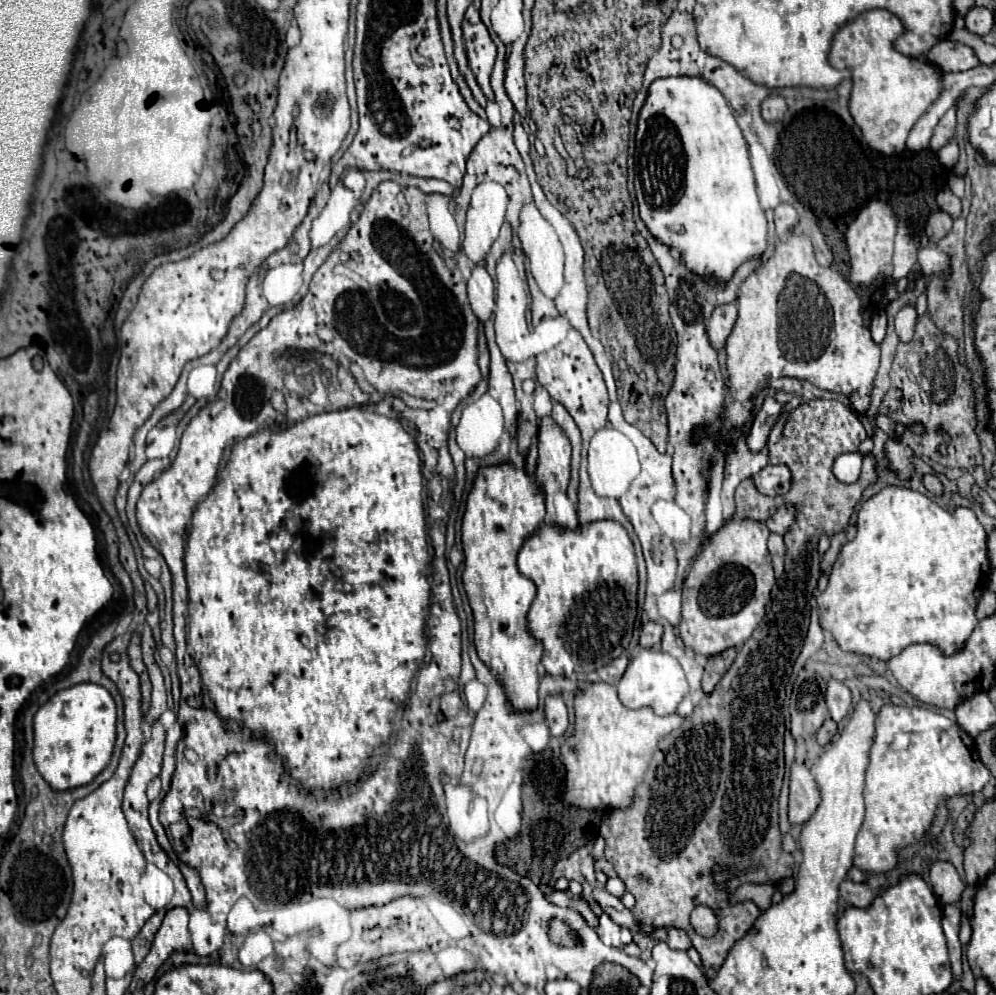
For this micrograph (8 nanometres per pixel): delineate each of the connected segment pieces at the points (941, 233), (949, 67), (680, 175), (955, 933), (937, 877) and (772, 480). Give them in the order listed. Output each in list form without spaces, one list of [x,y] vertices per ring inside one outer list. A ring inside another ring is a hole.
[[[937,209],[937,211],[933,211],[929,215],[929,221],[927,221],[925,231],[927,231],[931,243],[941,241],[949,233],[949,229],[951,229],[951,219],[945,217],[945,215],[941,215],[941,209]]]
[[[943,39],[941,43],[933,45],[927,51],[927,57],[941,71],[967,71],[967,69],[979,65],[971,47],[951,41],[951,39]]]
[[[665,77],[665,79],[655,79],[649,87],[647,99],[639,111],[639,121],[637,121],[637,135],[635,135],[635,191],[637,191],[637,203],[639,203],[639,211],[641,211],[641,219],[647,225],[647,229],[651,231],[651,235],[677,249],[681,253],[681,259],[685,261],[685,265],[693,271],[699,273],[701,277],[717,277],[721,281],[729,279],[733,275],[733,271],[745,263],[749,257],[761,255],[765,251],[765,243],[767,243],[767,219],[765,219],[765,211],[759,205],[759,197],[755,193],[755,179],[753,179],[753,169],[749,163],[749,151],[747,151],[747,141],[733,117],[733,109],[729,107],[729,103],[725,101],[725,97],[721,95],[721,91],[717,91],[717,87],[713,87],[709,81],[701,79],[701,77]]]
[[[945,905],[943,907],[943,931],[947,937],[947,947],[949,947],[949,957],[951,957],[951,969],[953,977],[961,979],[961,943],[959,943],[959,919],[961,919],[961,909],[957,905]]]
[[[933,861],[929,869],[930,883],[935,896],[939,897],[939,901],[941,903],[959,903],[961,895],[965,891],[965,885],[961,885],[955,867],[947,861]]]
[[[767,465],[753,477],[753,483],[763,495],[785,495],[791,487],[791,473],[785,465]]]

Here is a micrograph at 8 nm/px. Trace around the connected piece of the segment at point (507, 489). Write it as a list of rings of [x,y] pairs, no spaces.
[[[513,461],[479,467],[461,525],[465,551],[463,587],[469,597],[475,619],[475,645],[479,657],[491,667],[507,689],[507,697],[519,711],[537,707],[539,661],[543,653],[527,625],[527,613],[535,599],[535,583],[517,569],[517,553],[523,541],[545,519],[545,493],[539,489],[527,465],[517,467]]]

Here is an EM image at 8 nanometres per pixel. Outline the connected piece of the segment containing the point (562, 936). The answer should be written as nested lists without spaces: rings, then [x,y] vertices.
[[[551,921],[551,939],[555,943],[561,943],[561,945],[573,945],[573,943],[577,943],[577,937],[571,935],[569,927],[563,925],[561,921]]]

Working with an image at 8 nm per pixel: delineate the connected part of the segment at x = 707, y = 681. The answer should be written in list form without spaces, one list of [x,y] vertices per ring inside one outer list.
[[[727,649],[719,655],[713,655],[707,659],[707,667],[705,667],[705,673],[703,673],[703,691],[705,693],[711,693],[715,689],[715,685],[719,683],[719,679],[725,675],[725,671],[731,667],[733,659],[737,655],[737,649]]]

